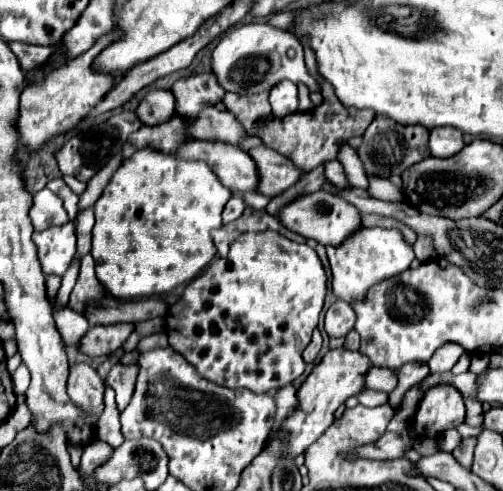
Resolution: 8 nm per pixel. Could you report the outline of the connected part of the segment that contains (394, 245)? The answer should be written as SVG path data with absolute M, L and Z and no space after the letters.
M360 228L342 244L326 246L326 254L332 270L332 292L346 302L362 300L372 284L408 270L414 260L412 246L404 240L402 232L394 228Z

